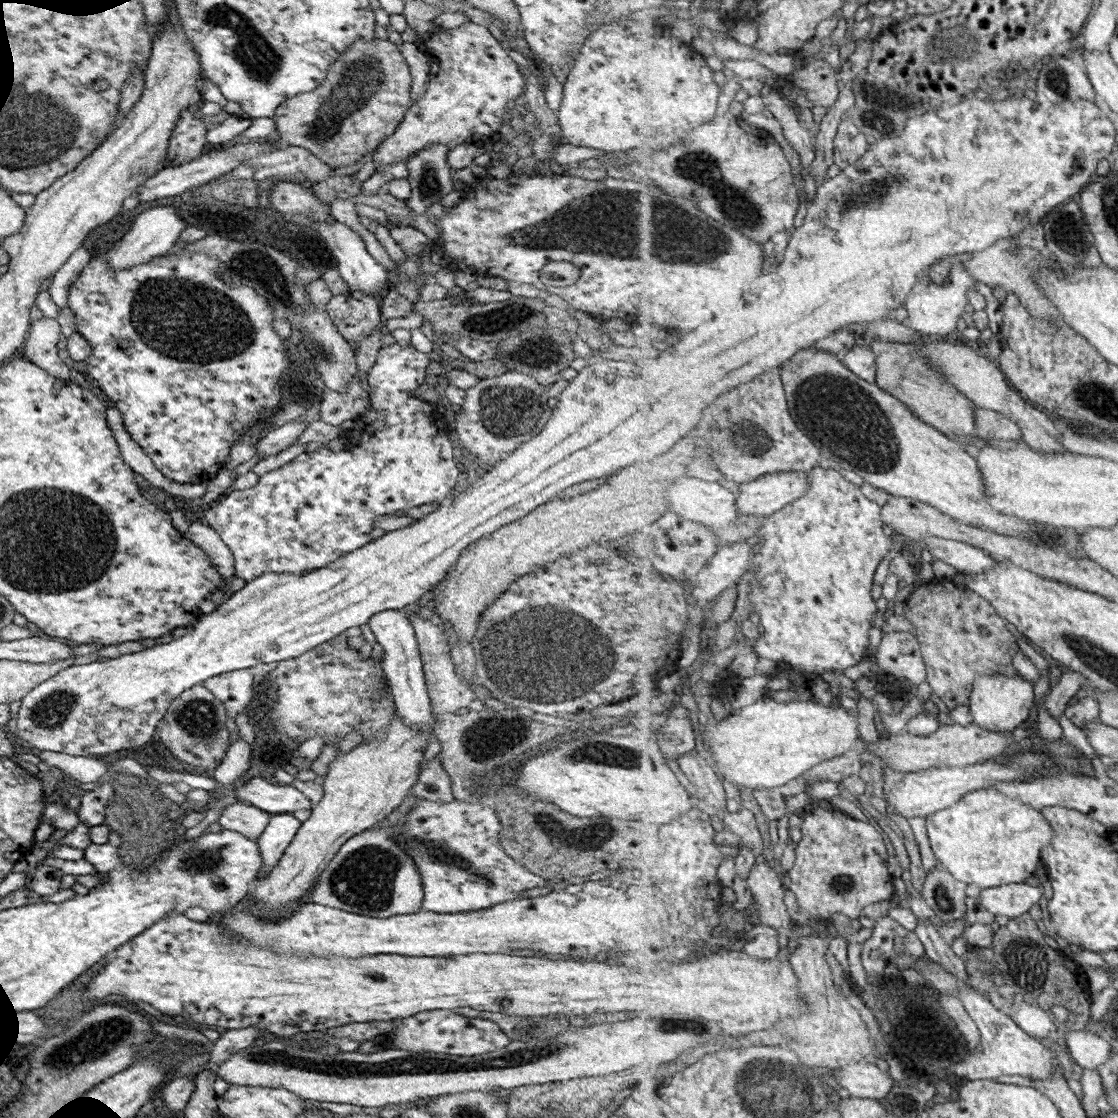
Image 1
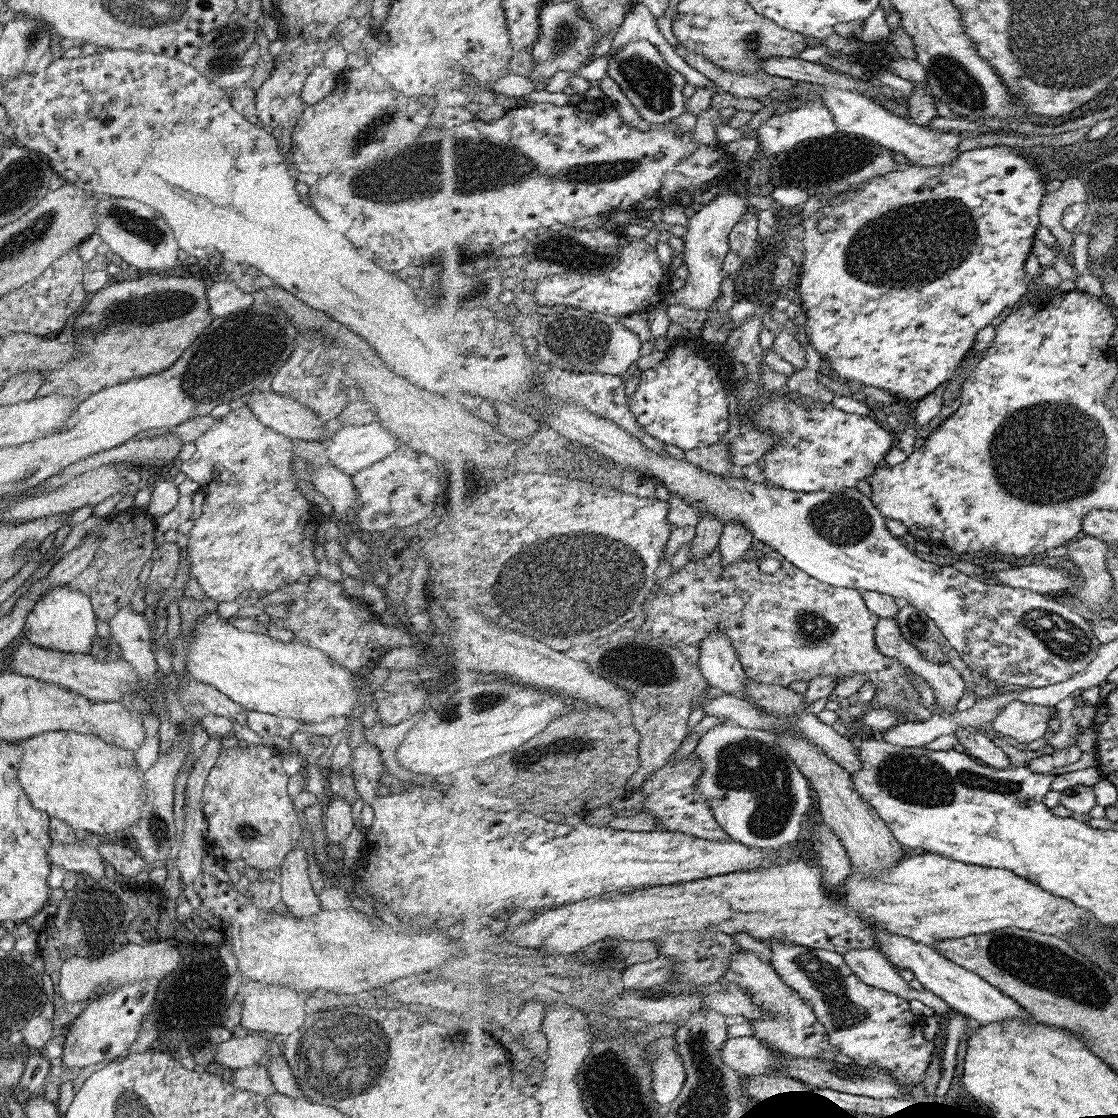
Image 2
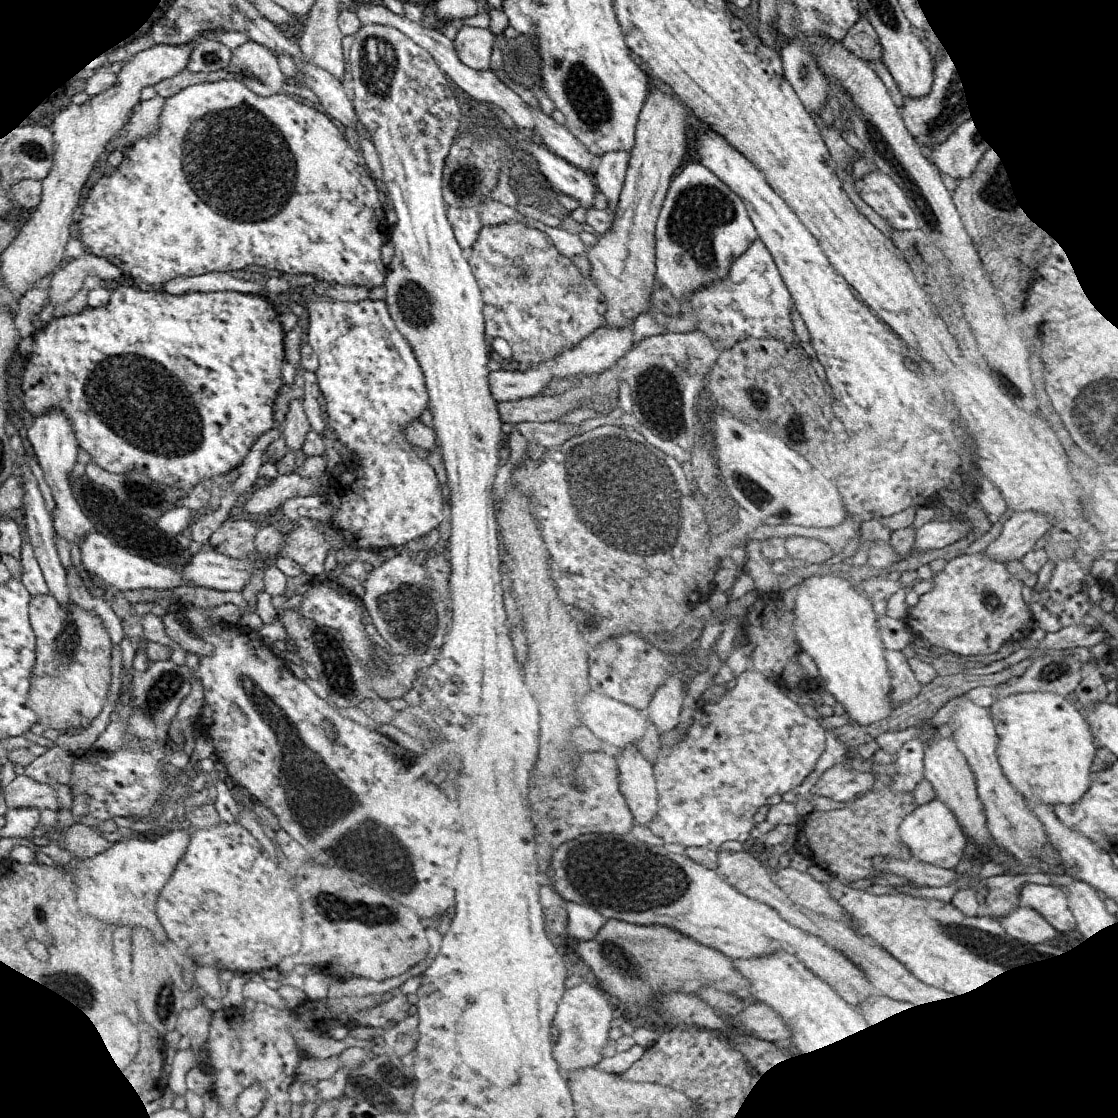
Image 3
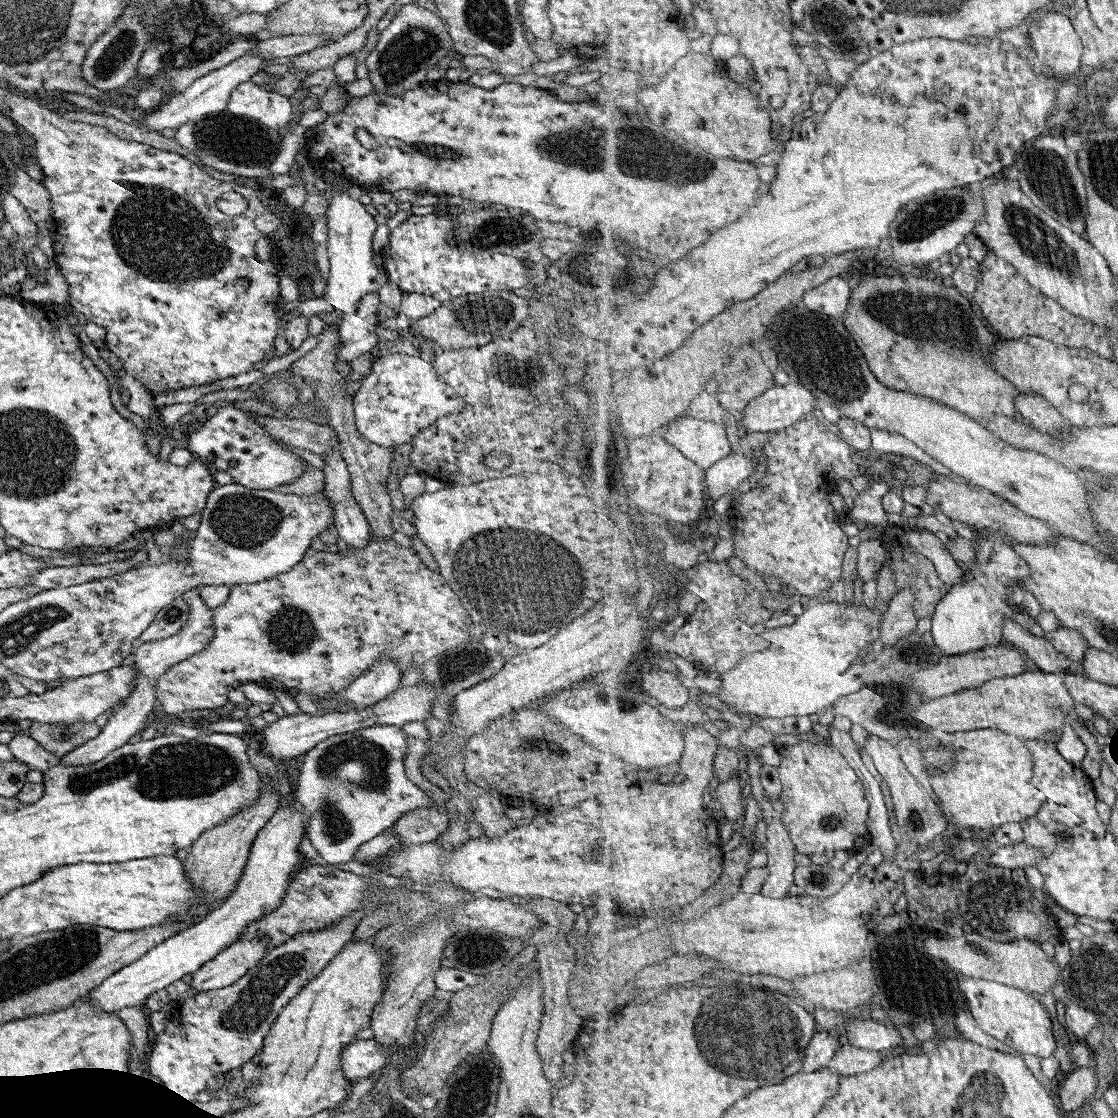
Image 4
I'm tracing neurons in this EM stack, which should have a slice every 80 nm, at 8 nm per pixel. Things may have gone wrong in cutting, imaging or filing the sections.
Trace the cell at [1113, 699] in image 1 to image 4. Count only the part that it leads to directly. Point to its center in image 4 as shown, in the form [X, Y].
[1099, 665]

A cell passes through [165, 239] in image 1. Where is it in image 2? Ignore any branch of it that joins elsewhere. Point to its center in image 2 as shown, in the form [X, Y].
[856, 113]

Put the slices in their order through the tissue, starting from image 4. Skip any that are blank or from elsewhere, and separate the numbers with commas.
4, 2, 3, 1

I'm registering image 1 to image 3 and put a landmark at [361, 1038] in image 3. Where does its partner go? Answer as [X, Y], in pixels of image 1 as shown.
[825, 115]

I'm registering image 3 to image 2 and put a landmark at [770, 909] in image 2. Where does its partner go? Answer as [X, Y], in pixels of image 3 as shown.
[786, 150]

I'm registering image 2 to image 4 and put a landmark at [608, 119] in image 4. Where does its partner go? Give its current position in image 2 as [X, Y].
[449, 138]

